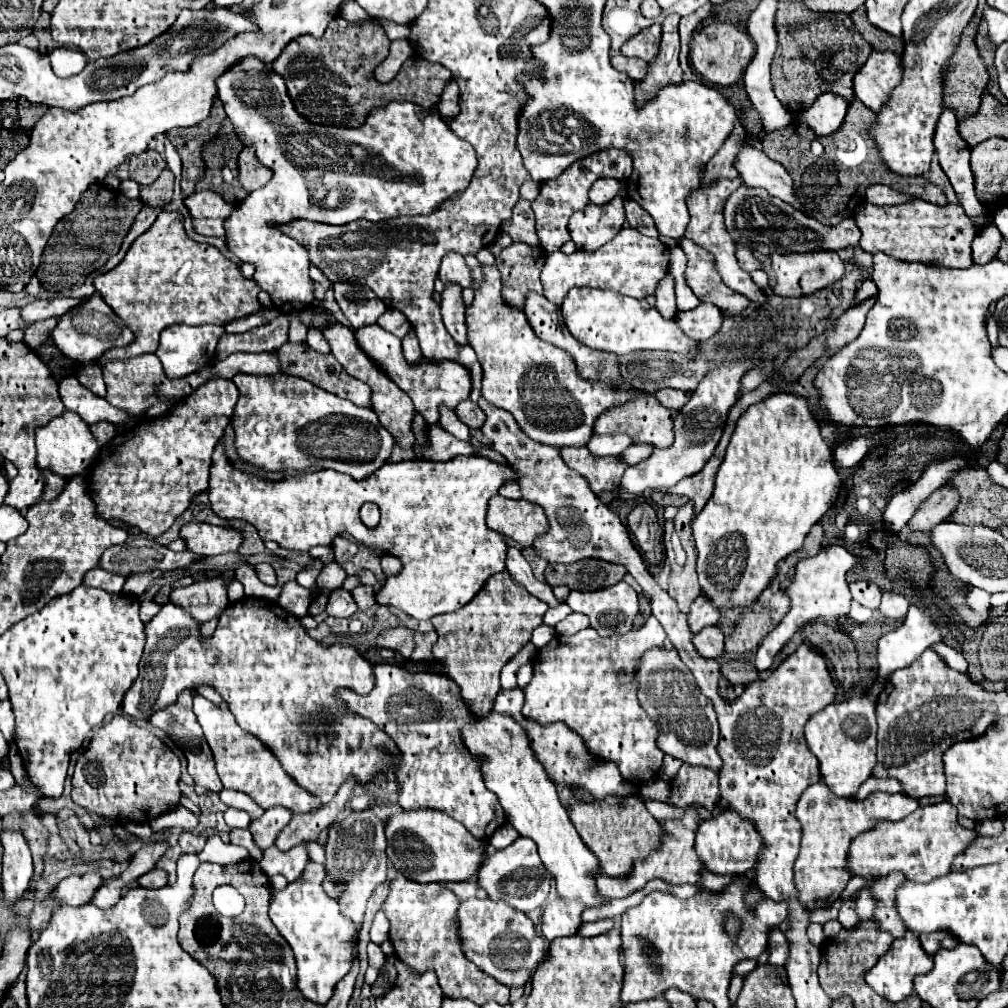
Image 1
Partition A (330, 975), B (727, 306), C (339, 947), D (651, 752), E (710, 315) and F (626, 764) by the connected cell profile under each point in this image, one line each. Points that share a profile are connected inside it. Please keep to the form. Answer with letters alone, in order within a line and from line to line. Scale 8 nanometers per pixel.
A C
B
D F
E

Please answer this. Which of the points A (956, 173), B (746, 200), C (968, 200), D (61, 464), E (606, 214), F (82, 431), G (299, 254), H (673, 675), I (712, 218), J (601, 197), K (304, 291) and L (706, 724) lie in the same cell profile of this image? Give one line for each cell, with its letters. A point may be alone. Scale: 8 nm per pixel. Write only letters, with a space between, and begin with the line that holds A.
A C
B
D F
E
G K
H L
I
J

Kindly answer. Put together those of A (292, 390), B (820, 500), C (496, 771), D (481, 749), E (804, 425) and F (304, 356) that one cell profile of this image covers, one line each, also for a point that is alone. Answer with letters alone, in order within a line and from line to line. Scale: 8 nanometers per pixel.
A
B E
C D
F

